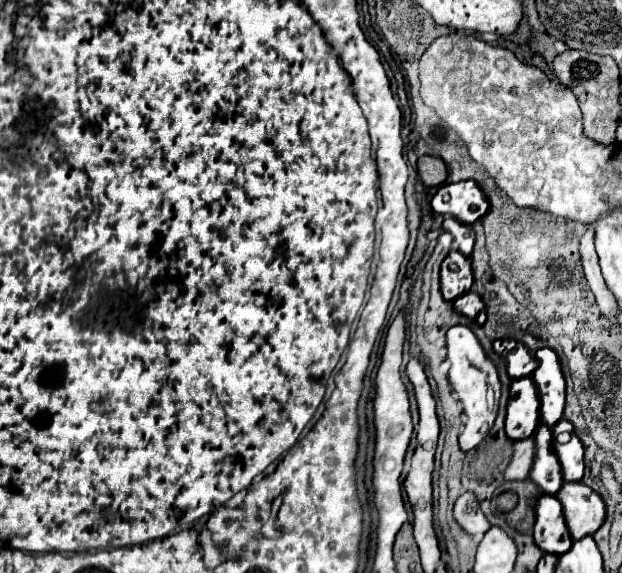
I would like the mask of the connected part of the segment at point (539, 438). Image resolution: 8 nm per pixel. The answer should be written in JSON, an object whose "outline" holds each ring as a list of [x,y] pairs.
{"outline":[[[539,425],[539,429],[533,435],[537,453],[533,459],[533,467],[529,473],[529,479],[539,485],[543,493],[555,495],[559,487],[563,485],[563,475],[559,469],[559,459],[555,457],[555,447],[553,447],[553,433],[547,425]]]}

